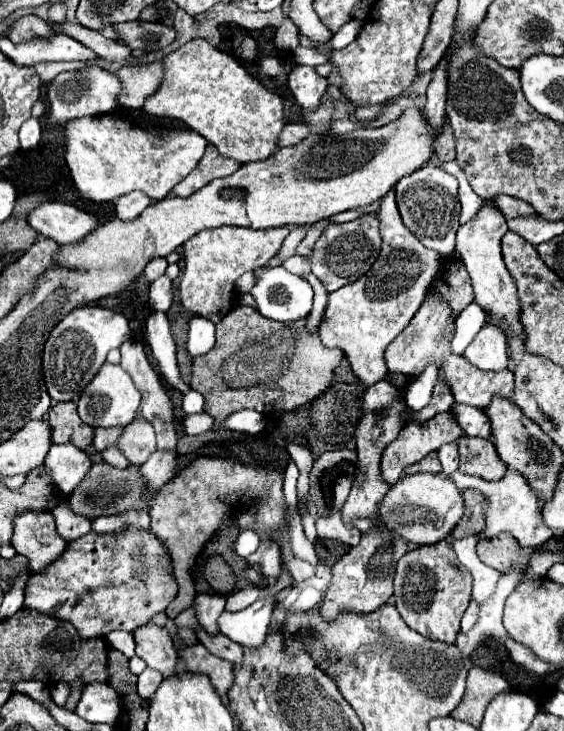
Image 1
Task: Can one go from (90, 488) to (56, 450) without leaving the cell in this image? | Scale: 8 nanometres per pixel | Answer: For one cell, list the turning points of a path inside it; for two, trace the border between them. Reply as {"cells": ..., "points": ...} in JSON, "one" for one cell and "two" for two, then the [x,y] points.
{"cells":"two","points":[[66,498],[73,492],[73,489],[77,488],[77,485],[81,484],[81,481],[84,480],[92,465]]}

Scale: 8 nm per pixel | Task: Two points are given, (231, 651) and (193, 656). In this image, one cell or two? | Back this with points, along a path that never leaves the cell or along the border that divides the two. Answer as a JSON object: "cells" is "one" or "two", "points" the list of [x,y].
{"cells":"two","points":[[198,642],[201,642],[211,653],[217,655],[217,657],[221,657],[221,659],[225,659],[225,661],[230,661],[233,664]]}

